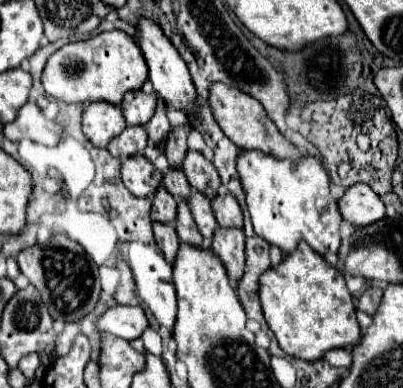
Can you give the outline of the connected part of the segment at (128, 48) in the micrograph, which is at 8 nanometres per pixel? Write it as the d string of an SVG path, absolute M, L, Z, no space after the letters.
M106 31L88 41L68 43L46 63L42 85L48 95L66 103L92 103L98 99L120 105L126 91L140 89L148 79L148 67L138 43L124 31Z

